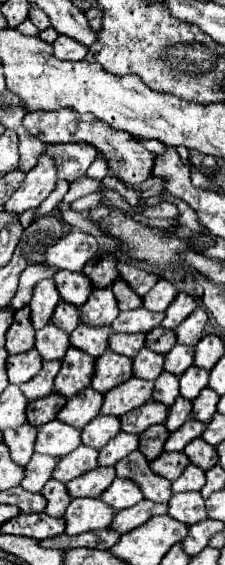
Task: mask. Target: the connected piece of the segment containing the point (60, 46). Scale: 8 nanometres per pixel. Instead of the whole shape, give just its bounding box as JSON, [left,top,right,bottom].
[53,36,89,60]

